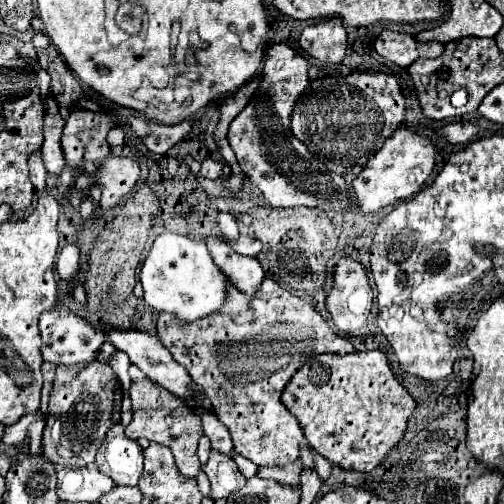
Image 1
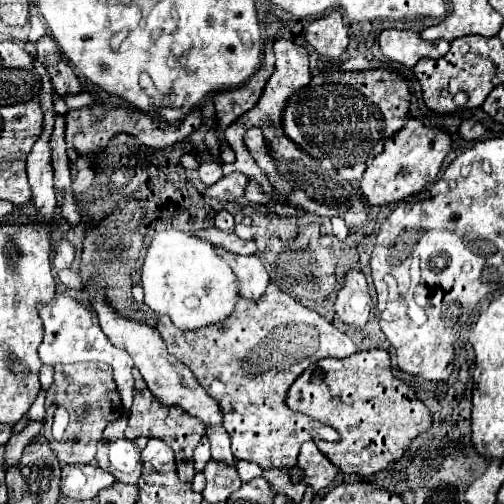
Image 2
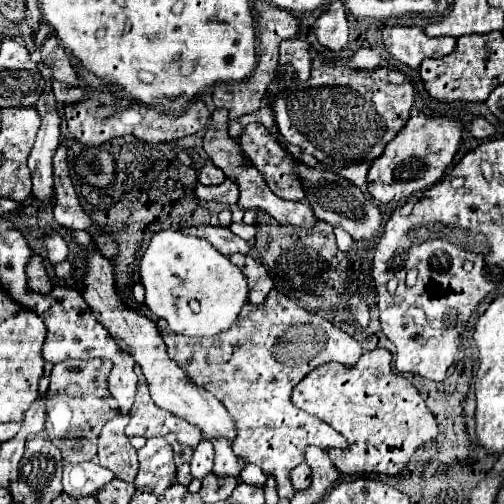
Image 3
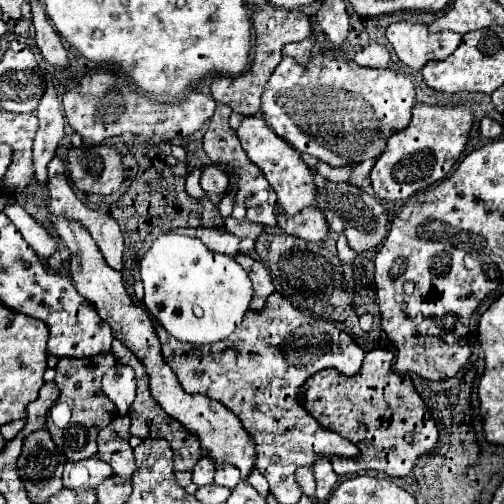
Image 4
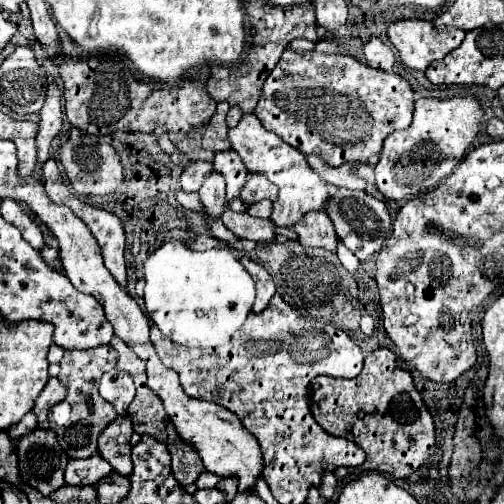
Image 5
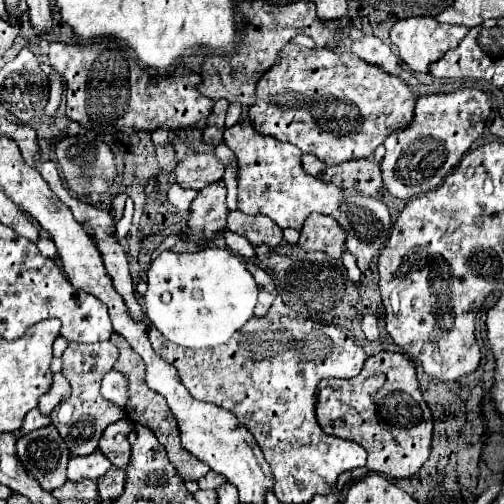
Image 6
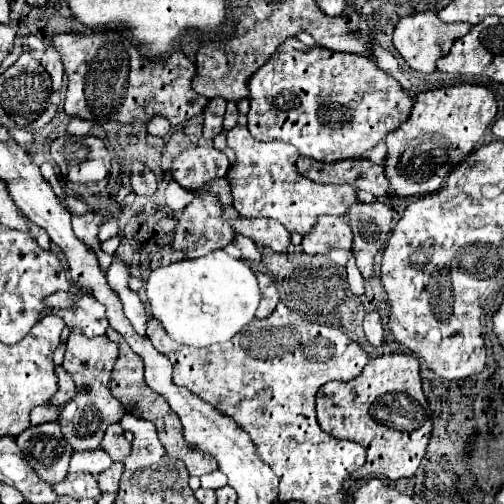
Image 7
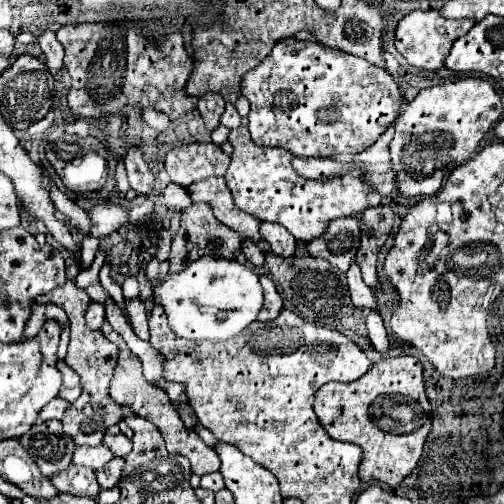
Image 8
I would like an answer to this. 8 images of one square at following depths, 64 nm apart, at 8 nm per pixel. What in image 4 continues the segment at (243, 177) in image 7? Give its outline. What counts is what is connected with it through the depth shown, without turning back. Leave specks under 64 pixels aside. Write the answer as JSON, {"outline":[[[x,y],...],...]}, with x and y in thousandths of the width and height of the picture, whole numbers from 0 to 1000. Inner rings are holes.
{"outline":[[[492,230],[480,238],[476,254],[468,258],[468,270],[480,286],[480,298],[488,302],[492,317],[500,325],[508,325],[524,349],[532,353],[536,369],[548,377],[552,385],[552,417],[567,429],[579,433],[587,429],[595,417],[623,409],[627,405],[627,361],[623,361],[623,345],[615,337],[615,329],[603,321],[599,306],[591,298],[583,298],[575,286],[567,286],[563,278],[556,278],[528,246],[516,230]]]}

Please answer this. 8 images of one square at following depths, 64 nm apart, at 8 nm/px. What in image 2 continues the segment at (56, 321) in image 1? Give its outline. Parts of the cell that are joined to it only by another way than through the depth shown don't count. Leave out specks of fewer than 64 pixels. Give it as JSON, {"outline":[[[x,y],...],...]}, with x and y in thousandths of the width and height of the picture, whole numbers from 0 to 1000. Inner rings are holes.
{"outline":[[[111,583],[103,599],[75,607],[79,631],[87,639],[87,679],[79,683],[79,714],[87,722],[143,722],[143,718],[214,718],[226,730],[230,778],[242,794],[246,813],[258,813],[262,786],[266,786],[266,746],[262,746],[262,706],[230,690],[214,667],[202,659],[198,643],[190,643],[190,627],[179,619],[175,607],[159,603],[139,583]]]}

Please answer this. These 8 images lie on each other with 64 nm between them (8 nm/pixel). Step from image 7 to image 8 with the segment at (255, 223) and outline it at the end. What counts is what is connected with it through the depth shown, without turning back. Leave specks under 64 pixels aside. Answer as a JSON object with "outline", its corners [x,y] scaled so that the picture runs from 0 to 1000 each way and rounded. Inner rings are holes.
{"outline":[[[520,440],[516,444],[516,464],[544,504],[563,508],[563,512],[575,512],[575,508],[587,504],[587,472],[575,460],[556,456],[548,444]]]}

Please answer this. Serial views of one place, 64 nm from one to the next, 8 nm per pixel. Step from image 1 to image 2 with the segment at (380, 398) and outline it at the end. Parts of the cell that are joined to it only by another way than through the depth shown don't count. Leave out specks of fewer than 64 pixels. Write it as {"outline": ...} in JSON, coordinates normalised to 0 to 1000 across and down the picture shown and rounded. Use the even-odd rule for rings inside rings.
{"outline":[[[730,694],[694,714],[635,714],[611,730],[571,778],[571,806],[675,857],[675,877],[631,885],[679,937],[734,944],[782,925],[817,873],[857,845],[857,821],[821,770],[786,750],[762,694]]]}

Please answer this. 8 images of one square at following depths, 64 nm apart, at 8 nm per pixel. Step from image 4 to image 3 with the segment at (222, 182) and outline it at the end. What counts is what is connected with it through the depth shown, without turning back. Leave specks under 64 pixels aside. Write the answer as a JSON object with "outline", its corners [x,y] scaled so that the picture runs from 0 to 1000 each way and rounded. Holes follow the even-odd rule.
{"outline":[[[409,321],[401,329],[401,337],[393,341],[393,361],[405,369],[433,369],[448,357],[444,341],[437,341],[437,333],[429,333],[421,321]]]}

